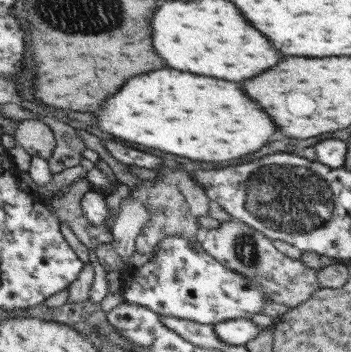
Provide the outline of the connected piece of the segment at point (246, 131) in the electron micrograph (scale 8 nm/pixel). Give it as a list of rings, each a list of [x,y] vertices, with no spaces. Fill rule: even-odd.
[[[172,68],[128,80],[96,116],[98,122],[92,126],[120,140],[198,162],[238,160],[260,150],[278,132],[272,118],[248,98],[240,84]]]

